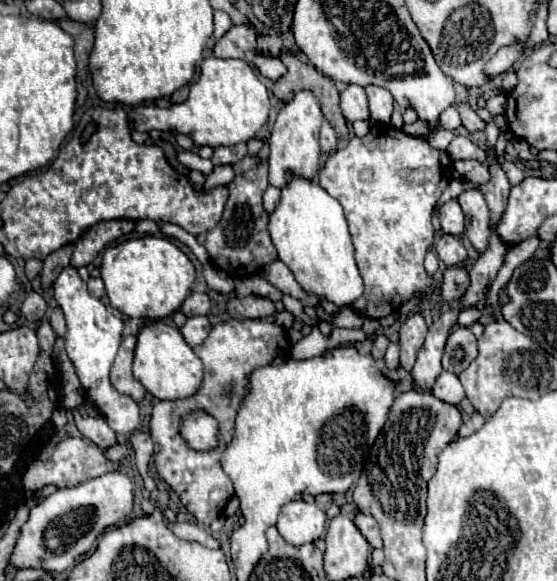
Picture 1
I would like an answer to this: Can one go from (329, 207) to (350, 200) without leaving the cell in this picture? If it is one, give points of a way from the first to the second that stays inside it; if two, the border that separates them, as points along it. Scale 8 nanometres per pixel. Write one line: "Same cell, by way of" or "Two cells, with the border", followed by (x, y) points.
Two cells, with the border (317, 179), (318, 183), (333, 198), (336, 198), (343, 207), (354, 246), (354, 257), (359, 274), (363, 280)

